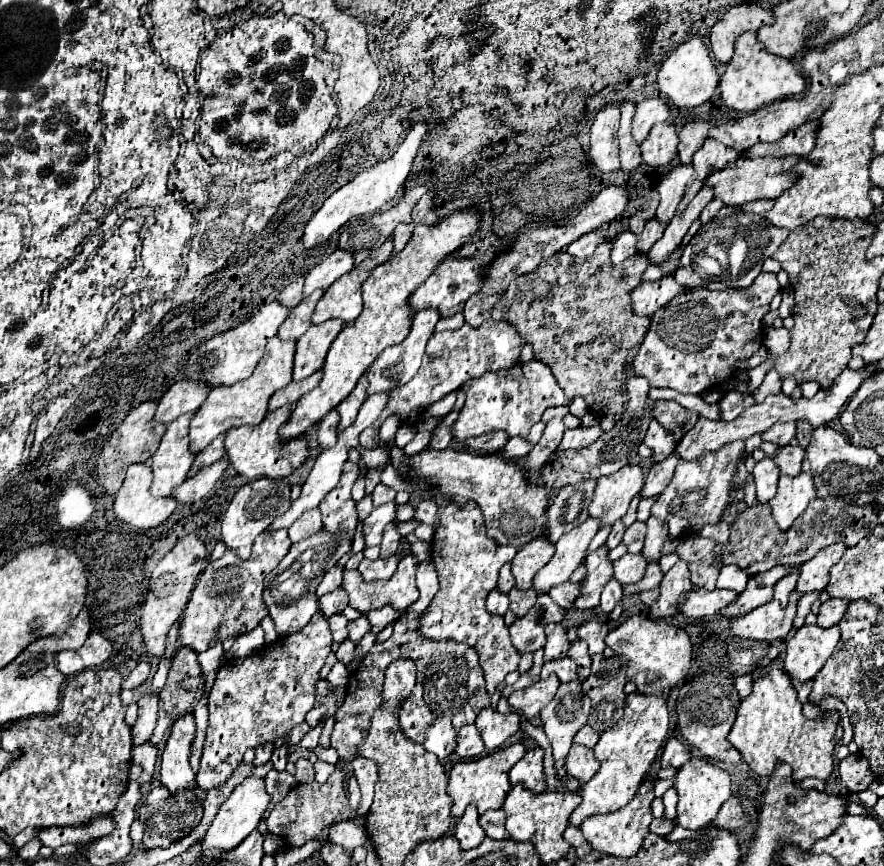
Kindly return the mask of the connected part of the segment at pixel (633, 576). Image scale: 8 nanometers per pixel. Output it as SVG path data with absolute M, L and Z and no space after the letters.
M624 554L614 562L614 578L620 584L634 584L644 576L646 560L642 554Z

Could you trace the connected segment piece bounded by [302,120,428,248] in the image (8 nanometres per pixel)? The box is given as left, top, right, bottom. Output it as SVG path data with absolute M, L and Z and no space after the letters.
M424 120L416 122L416 126L412 126L412 128L408 130L406 138L402 140L402 144L396 148L396 152L394 152L390 158L386 158L386 160L374 164L372 168L362 170L362 172L356 174L350 182L346 182L342 188L338 188L330 198L326 198L324 204L322 204L322 208L320 208L320 210L312 216L312 220L306 224L306 230L304 230L304 236L302 236L304 246L306 246L306 248L314 248L314 246L326 242L326 240L328 240L342 224L346 224L350 218L372 216L382 204L390 202L390 200L396 196L398 188L406 182L406 178L408 178L408 174L410 174L410 170L412 170L412 162L414 162L414 158L416 158L416 154L418 154L418 150L420 150L420 144L422 144L422 140L424 140L426 134L428 134L428 122L424 122Z

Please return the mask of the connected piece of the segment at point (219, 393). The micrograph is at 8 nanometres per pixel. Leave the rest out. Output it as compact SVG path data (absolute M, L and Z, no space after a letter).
M274 336L266 344L264 356L260 358L260 362L254 368L250 378L246 378L242 382L236 382L232 386L218 386L218 388L210 390L208 398L204 400L204 404L198 408L198 412L194 414L194 418L190 422L190 450L194 454L204 450L216 436L224 434L230 428L244 426L244 424L256 426L264 420L264 416L268 412L266 410L268 408L268 398L292 380L294 346L296 346L296 342L284 342L278 336Z

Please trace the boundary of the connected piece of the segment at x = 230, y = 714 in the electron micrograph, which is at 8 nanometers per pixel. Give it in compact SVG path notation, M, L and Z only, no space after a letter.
M316 612L306 628L278 638L272 646L252 656L224 662L208 696L210 720L200 770L196 774L196 782L202 790L226 782L248 748L274 742L292 726L304 722L306 712L314 706L318 672L330 654L330 646L332 636L328 620L324 614Z

